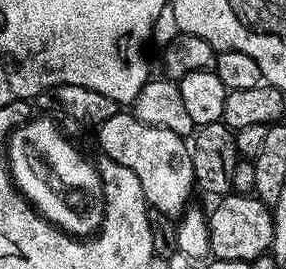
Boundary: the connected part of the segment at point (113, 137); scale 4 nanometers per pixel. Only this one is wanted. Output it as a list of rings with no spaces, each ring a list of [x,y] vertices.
[[[121,109],[113,117],[109,117],[109,121],[98,127],[97,135],[99,147],[106,158],[137,173],[137,181],[141,181],[147,206],[152,212],[160,211],[163,215],[178,217],[187,210],[192,202],[191,190],[194,192],[197,184],[191,148],[184,136],[169,129],[161,129],[157,125],[145,125],[145,121],[141,121],[127,109]]]

